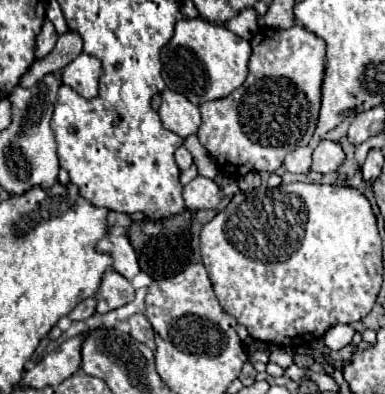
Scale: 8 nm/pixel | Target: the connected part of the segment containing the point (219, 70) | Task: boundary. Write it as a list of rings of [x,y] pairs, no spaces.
[[[202,18],[180,20],[174,28],[174,36],[160,52],[162,78],[170,90],[180,92],[192,104],[220,100],[246,80],[250,54],[250,42],[220,24],[210,24]]]

